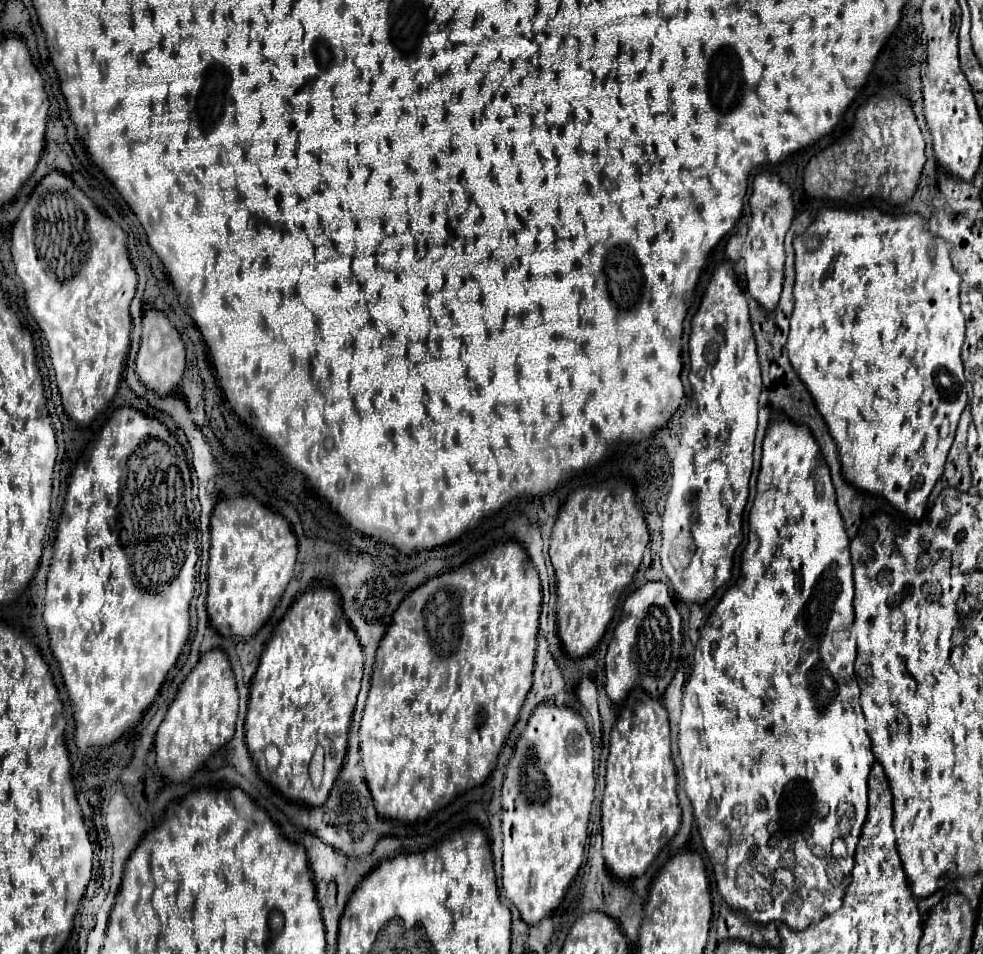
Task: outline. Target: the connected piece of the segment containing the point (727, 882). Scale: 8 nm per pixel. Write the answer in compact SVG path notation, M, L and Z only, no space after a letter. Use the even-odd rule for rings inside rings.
M774 414L762 450L762 468L758 476L758 494L754 506L748 516L748 544L742 552L740 562L740 578L729 587L722 596L720 604L708 616L702 636L696 644L692 674L684 684L684 706L680 718L680 740L678 750L684 764L686 784L684 790L692 802L694 816L700 828L700 836L704 848L710 856L714 876L718 882L718 892L722 898L736 910L746 912L746 916L756 924L782 922L794 930L802 930L812 922L820 920L830 910L836 910L842 904L844 888L850 882L850 872L854 864L854 848L858 844L858 836L866 822L868 810L868 772L874 762L870 738L864 728L864 714L858 704L860 688L854 684L854 660L856 660L856 640L850 636L850 628L854 622L854 580L852 580L852 562L850 562L850 538L844 530L844 520L836 506L836 494L830 480L830 470L822 452L818 450L818 442L808 426L794 426L794 422L786 422L786 414ZM840 838L844 842L844 850L836 852L834 842Z

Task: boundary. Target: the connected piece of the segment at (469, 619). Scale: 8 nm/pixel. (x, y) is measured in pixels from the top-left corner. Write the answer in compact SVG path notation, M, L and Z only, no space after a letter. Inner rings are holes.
M516 540L496 544L494 548L473 558L460 568L426 580L402 600L402 606L398 606L398 610L394 612L390 630L386 630L386 638L382 638L382 646L378 646L378 662L374 662L374 678L370 680L370 692L366 698L364 716L360 724L362 766L366 770L366 782L368 782L368 788L374 798L374 806L380 816L415 823L425 819L430 812L444 808L448 802L452 802L454 796L482 784L490 776L490 772L494 770L496 758L502 750L502 744L506 742L508 732L512 730L518 718L518 712L524 704L524 698L532 686L532 666L534 666L540 604L542 604L542 586L538 580L538 572L532 566L524 546Z

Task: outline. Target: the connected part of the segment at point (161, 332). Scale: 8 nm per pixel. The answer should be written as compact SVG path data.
M148 304L148 308L142 312L142 336L140 350L136 356L136 374L148 388L156 390L158 394L168 394L178 388L184 368L186 368L186 348L180 338L180 332L170 322L166 312L158 310L154 304Z

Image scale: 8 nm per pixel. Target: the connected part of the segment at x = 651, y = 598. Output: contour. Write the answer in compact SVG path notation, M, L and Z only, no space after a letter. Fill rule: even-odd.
M646 582L632 592L620 614L620 622L606 652L606 694L612 702L620 702L634 686L644 688L652 696L662 696L670 684L682 646L682 618L676 602L664 582Z

